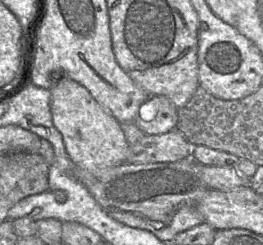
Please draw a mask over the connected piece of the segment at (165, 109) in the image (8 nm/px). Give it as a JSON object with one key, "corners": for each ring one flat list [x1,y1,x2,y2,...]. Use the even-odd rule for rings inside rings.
{"corners":[[150,95,147,100,155,107,156,115,154,119,146,121,138,114,135,124,145,134,163,134,176,129,178,112,175,105,164,95]]}

